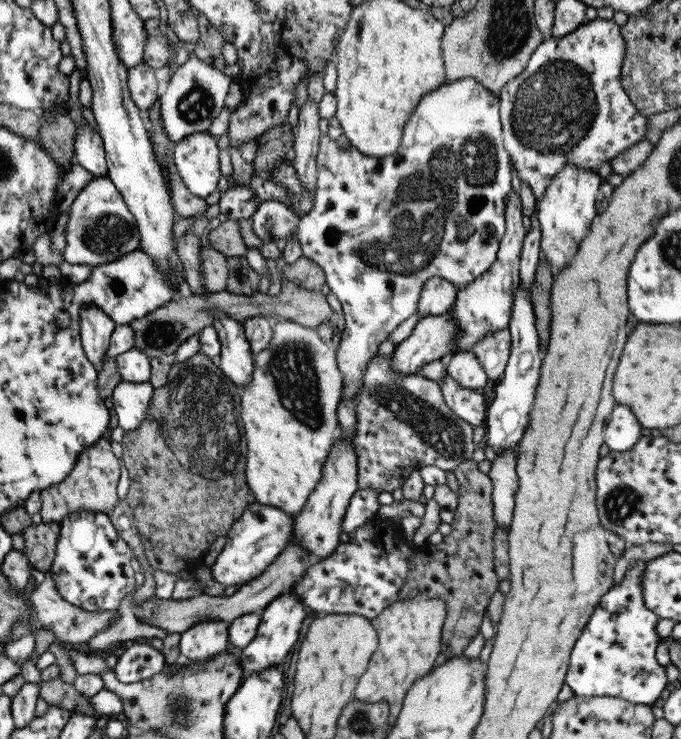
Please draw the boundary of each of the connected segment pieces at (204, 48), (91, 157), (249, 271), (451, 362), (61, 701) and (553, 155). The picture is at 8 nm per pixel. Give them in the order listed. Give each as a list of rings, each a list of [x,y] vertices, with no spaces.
[[[199,14],[197,20],[199,37],[194,55],[205,64],[222,70],[227,65],[221,52],[222,44],[226,41],[206,16]]]
[[[85,122],[77,126],[74,139],[74,158],[76,164],[91,172],[95,178],[107,177],[107,162],[103,138],[100,133],[94,132],[90,124]]]
[[[245,256],[227,258],[229,281],[227,290],[232,294],[250,296],[258,291],[259,274],[250,267]]]
[[[458,351],[447,360],[447,372],[460,386],[482,390],[489,381],[477,356],[470,351]]]
[[[61,679],[43,682],[40,685],[39,696],[49,705],[58,705],[73,713],[94,715],[96,712],[87,698],[80,694],[73,684],[66,683]]]
[[[613,20],[586,21],[566,36],[543,41],[534,50],[526,68],[502,88],[498,97],[503,145],[519,178],[530,186],[536,200],[542,198],[546,187],[564,165],[570,163],[579,169],[598,171],[602,162],[610,162],[629,146],[646,139],[648,116],[638,112],[622,84],[625,51],[621,27]]]

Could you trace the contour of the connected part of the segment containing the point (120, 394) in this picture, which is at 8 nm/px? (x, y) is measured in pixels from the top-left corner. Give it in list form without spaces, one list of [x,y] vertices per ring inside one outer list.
[[[122,380],[114,387],[111,402],[117,414],[118,424],[124,430],[136,430],[142,424],[154,389],[149,380],[143,383]]]

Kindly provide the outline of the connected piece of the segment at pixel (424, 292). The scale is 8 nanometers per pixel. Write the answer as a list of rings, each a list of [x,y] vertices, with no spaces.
[[[430,277],[421,290],[417,312],[421,318],[453,308],[459,287],[440,277]]]

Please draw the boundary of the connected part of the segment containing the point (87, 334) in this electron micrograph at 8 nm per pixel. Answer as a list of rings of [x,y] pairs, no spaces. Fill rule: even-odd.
[[[84,305],[80,311],[80,320],[83,357],[100,370],[106,362],[105,352],[117,323],[96,305]]]

